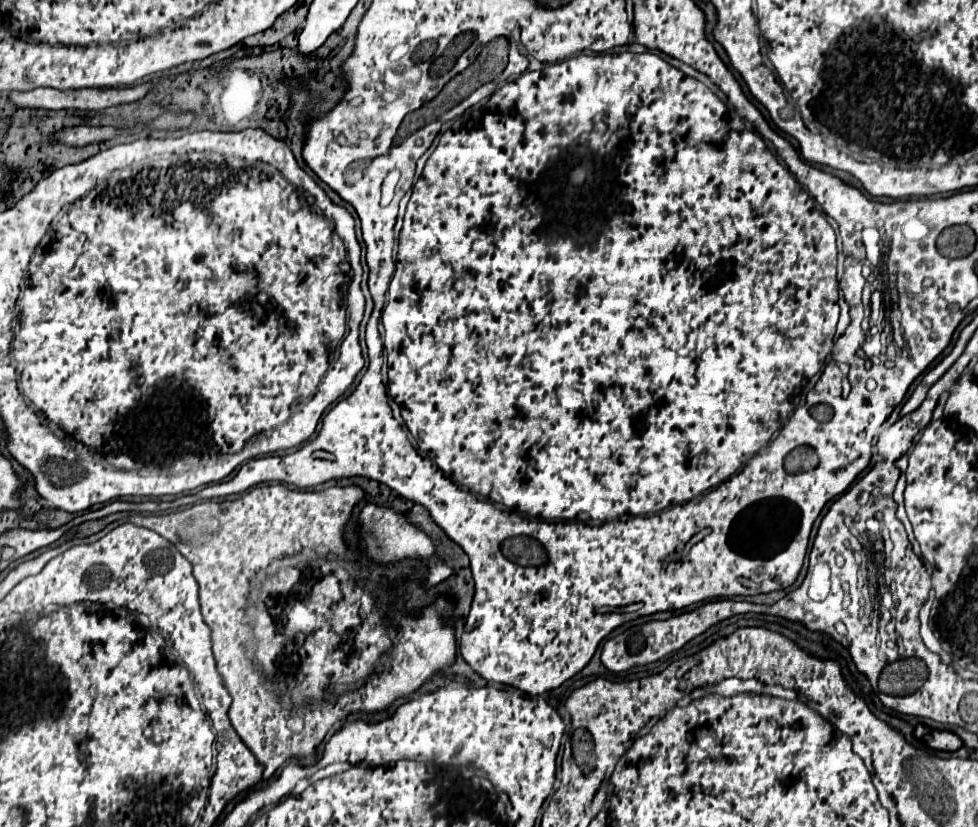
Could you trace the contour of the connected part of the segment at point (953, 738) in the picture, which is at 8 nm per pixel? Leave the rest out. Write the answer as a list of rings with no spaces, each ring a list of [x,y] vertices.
[[[930,730],[924,738],[924,742],[932,748],[932,750],[958,750],[962,746],[962,740],[948,730]]]

